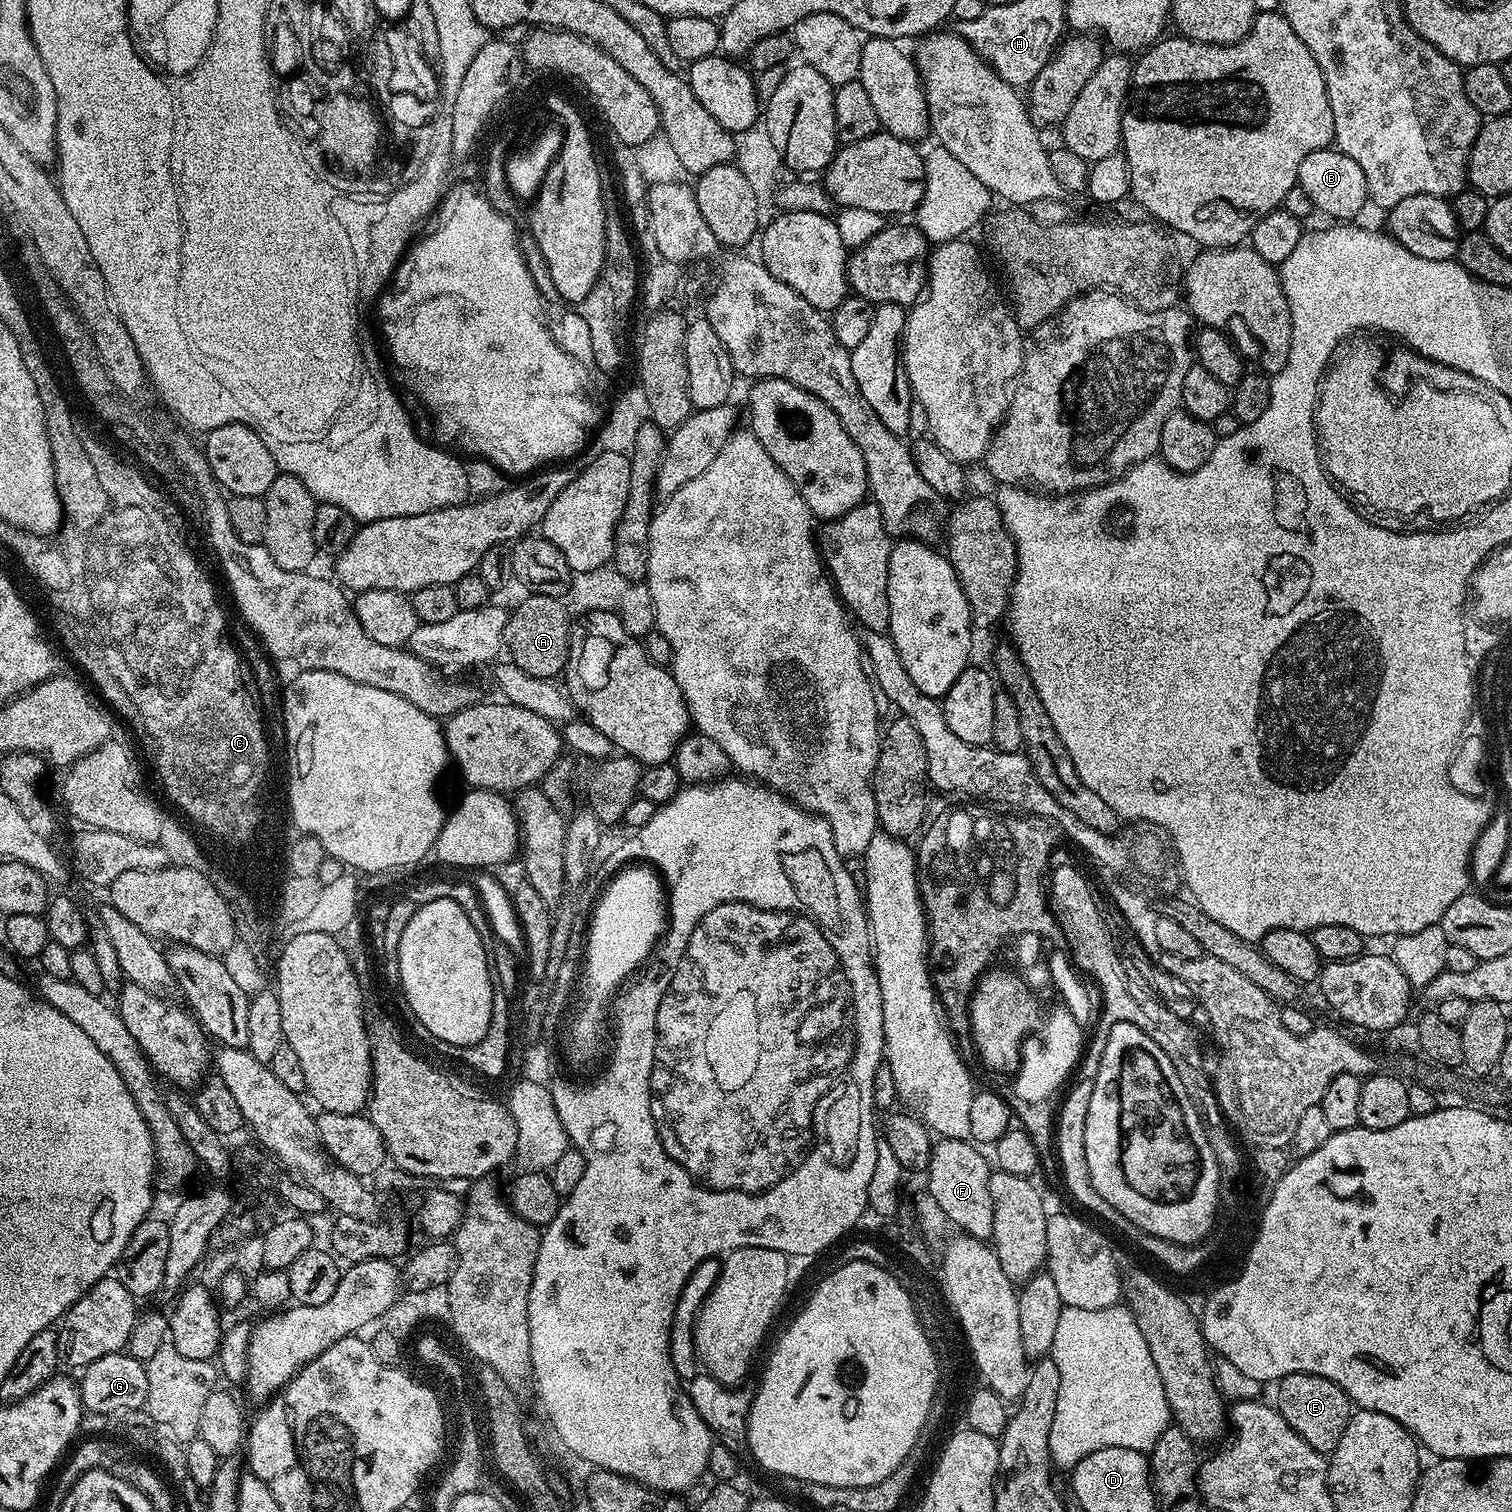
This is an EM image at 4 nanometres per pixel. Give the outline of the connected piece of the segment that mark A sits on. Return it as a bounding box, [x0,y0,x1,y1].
[503,594,574,681]

